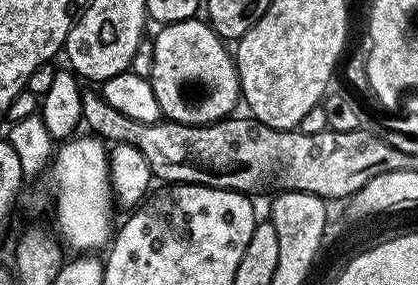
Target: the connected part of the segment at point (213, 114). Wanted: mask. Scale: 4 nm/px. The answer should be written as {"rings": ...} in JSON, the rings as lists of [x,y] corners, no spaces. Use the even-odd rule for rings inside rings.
{"rings":[[[198,17],[177,24],[169,24],[154,35],[153,68],[151,87],[157,96],[159,113],[164,119],[190,126],[204,126],[207,122],[219,122],[236,113],[235,105],[241,102],[239,73],[235,71],[235,60],[228,43],[206,21]]]}

